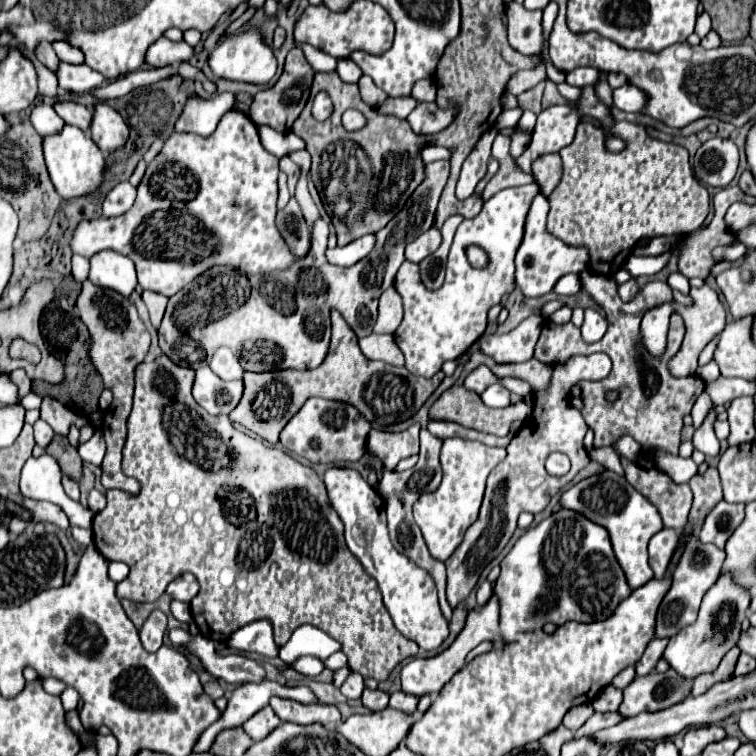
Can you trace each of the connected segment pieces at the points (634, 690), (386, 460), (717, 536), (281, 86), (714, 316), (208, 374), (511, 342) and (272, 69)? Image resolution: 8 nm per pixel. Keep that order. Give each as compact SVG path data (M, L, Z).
M672 668L664 674L650 672L648 676L634 678L628 688L624 688L624 700L620 704L622 716L636 716L642 712L658 712L686 700L692 692L694 680L682 680Z
M414 426L402 434L388 434L372 428L368 434L368 450L372 450L382 460L386 470L394 470L402 458L420 452L418 438L414 436Z
M722 500L706 516L700 540L704 544L714 542L718 548L724 548L728 536L732 536L732 532L742 524L742 520L744 520L744 504L730 504Z
M292 48L286 56L286 66L284 66L284 74L280 76L280 80L268 88L262 90L254 96L254 102L250 106L252 110L252 120L256 124L268 124L278 132L288 132L294 124L294 120L300 116L300 112L304 110L308 96L310 96L310 86L312 86L312 78L314 78L314 70L310 68L310 64L306 62L304 54L300 48Z
M705 284L702 288L692 288L690 290L690 296L694 298L694 306L692 308L682 308L678 304L670 304L672 312L676 310L680 316L684 316L684 324L686 324L686 336L684 336L684 342L678 350L678 354L674 356L674 360L668 364L670 366L670 372L674 376L684 376L684 374L695 374L698 367L698 358L702 348L716 336L724 330L726 326L726 312L724 312L724 306L718 298L718 292L712 290L709 285Z
M206 364L196 370L196 382L192 388L194 400L212 416L230 414L236 404L240 404L240 396L244 394L242 382L226 382L220 380Z
M539 316L526 318L518 328L500 336L482 336L482 352L496 362L526 362L534 354L534 346L540 336L544 319Z
M250 30L240 36L228 36L222 40L208 58L208 64L218 78L234 80L234 82L246 82L246 84L268 84L272 76L276 74L276 58L272 50L262 42L260 34L256 30Z

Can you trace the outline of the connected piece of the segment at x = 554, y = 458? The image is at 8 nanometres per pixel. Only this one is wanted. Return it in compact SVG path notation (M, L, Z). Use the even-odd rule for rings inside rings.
M550 454L546 460L546 472L550 476L564 476L570 470L570 460L566 454Z

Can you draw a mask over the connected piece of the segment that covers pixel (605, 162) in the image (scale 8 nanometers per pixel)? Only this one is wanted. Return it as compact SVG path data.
M580 122L574 142L560 150L564 176L558 188L548 196L548 232L570 246L588 248L588 268L608 278L612 278L626 264L628 256L642 238L690 234L704 224L710 212L710 194L706 186L696 180L686 148L654 140L646 134L644 126L630 122L618 122L612 132L628 142L626 150L618 154L608 152L604 148L604 128L592 122Z

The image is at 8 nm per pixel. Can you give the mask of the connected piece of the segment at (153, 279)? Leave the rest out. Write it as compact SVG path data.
M230 110L218 124L216 132L208 138L196 134L172 134L162 152L148 166L138 196L130 212L118 218L96 218L80 222L74 232L72 250L92 258L96 252L114 250L134 260L138 282L144 290L164 296L174 296L184 290L196 276L212 266L232 266L244 274L268 274L286 270L300 262L304 256L292 256L284 236L276 228L276 202L278 202L278 158L270 154L260 138L256 124L244 114Z

